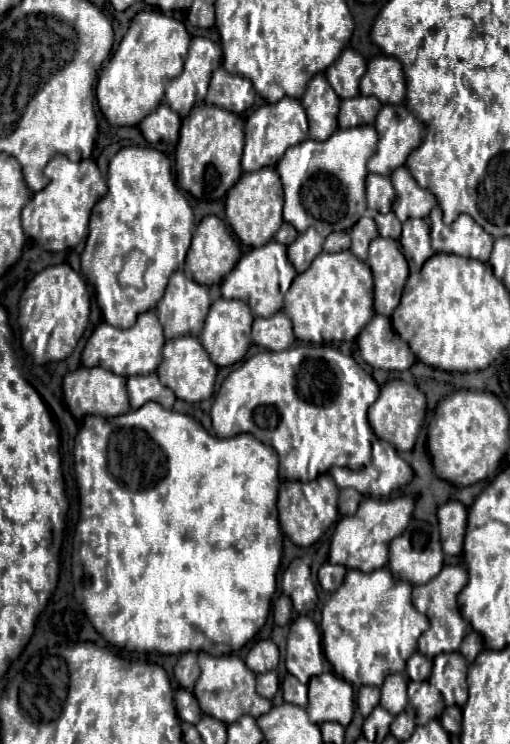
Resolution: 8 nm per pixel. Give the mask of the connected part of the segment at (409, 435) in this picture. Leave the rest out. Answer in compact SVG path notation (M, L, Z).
M390 380L382 386L378 400L370 406L368 420L376 432L378 438L390 442L396 450L412 450L418 432L424 422L426 414L426 396L418 390L416 384L404 382L404 380Z

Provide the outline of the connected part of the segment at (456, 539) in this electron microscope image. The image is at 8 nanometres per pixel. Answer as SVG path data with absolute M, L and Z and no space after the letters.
M456 500L446 502L438 510L438 524L440 524L440 540L442 550L448 556L460 556L464 544L464 530L466 530L468 508Z

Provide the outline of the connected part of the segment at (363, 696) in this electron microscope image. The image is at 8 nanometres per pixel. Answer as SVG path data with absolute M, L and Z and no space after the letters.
M362 686L358 690L358 710L362 716L368 716L380 702L380 688Z

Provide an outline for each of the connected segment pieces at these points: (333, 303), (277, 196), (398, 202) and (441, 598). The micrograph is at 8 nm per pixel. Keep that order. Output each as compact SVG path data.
M342 250L342 252L334 252L334 254L322 252L306 272L302 272L294 278L290 292L286 294L286 300L284 300L284 312L290 316L290 320L294 324L294 334L298 340L314 342L314 344L354 340L358 336L358 332L374 316L374 282L372 282L370 266L366 262L358 260L350 250Z
M262 168L258 172L244 172L242 178L230 188L226 196L226 220L232 226L234 234L246 246L262 246L272 240L272 236L282 226L282 206L284 192L280 176L274 168Z
M396 168L392 172L392 184L396 190L394 200L394 214L400 222L406 222L408 218L428 218L430 210L436 206L436 196L416 184L416 180L410 176L408 168Z
M450 564L450 566L444 566L442 572L438 576L434 576L434 580L430 580L428 584L413 587L412 602L414 606L430 620L430 628L418 640L418 652L422 652L424 656L434 658L436 654L442 654L442 652L456 652L462 638L472 630L470 624L466 620L462 620L462 616L458 612L458 604L456 604L456 596L466 586L466 580L468 580L466 568Z

